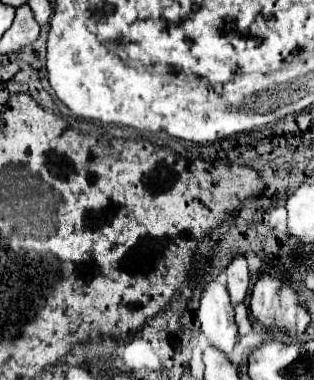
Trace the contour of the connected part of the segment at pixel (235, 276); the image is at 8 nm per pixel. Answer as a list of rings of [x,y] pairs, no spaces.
[[[241,252],[233,254],[233,260],[225,268],[225,274],[227,274],[227,288],[231,294],[231,302],[233,304],[243,302],[249,288],[249,266],[245,254]]]

